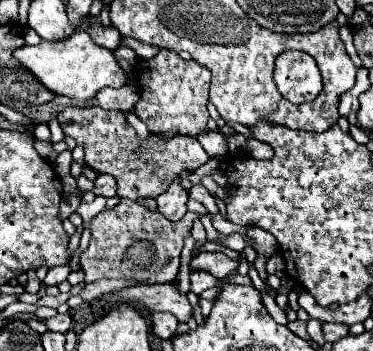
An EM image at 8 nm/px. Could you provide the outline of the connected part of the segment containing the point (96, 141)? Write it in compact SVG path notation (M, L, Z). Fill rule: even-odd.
M68 106L64 112L58 114L58 118L62 118L60 124L64 134L72 136L76 144L84 148L86 164L96 172L106 172L116 178L120 198L156 198L184 168L196 170L208 160L208 154L204 152L200 142L190 136L174 136L170 140L164 140L152 134L150 138L140 138L136 130L126 122L124 114L118 110L104 110L100 106Z

